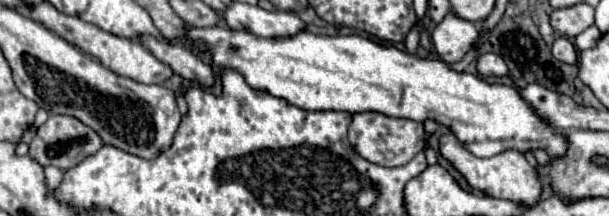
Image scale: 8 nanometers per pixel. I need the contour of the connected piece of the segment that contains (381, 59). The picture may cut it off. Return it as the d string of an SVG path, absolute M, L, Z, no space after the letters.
M190 27L188 37L202 39L212 47L214 65L218 69L236 69L252 87L264 89L302 109L334 109L348 113L378 111L388 117L406 117L412 121L434 119L446 125L476 157L494 157L508 149L520 153L544 149L556 159L564 157L568 149L566 135L554 133L550 121L538 115L516 87L486 83L480 75L458 73L440 59L418 57L368 37L326 37L302 31L296 37L262 39L248 31L226 27Z

